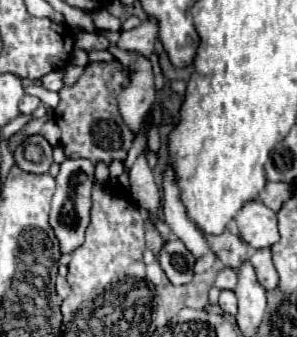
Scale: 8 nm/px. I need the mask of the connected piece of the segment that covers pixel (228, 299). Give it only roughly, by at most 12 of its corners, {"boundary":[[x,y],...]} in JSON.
{"boundary":[[223,291],[219,307],[225,315],[237,315],[237,297]]}

